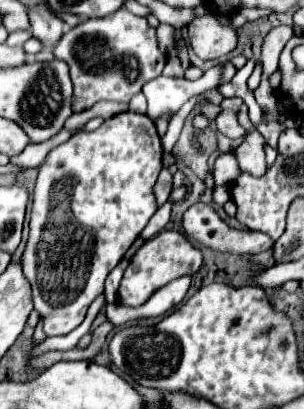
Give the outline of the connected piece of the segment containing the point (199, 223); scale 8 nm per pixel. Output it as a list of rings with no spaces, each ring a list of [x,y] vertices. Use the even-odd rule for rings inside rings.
[[[193,204],[183,216],[185,236],[191,242],[205,244],[219,252],[233,254],[259,254],[265,250],[273,250],[275,240],[263,232],[241,232],[231,230],[219,214],[207,204]]]

